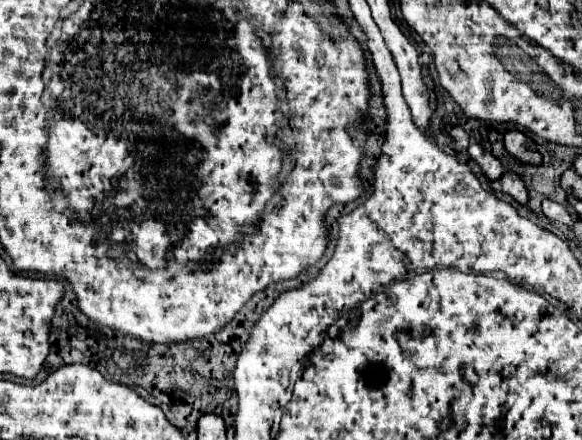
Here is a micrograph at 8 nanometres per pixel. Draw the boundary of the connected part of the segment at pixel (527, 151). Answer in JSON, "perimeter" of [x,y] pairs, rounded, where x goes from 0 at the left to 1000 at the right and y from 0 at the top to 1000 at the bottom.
{"perimeter":[[[885,293],[868,298],[868,339],[888,361],[895,361],[899,370],[909,370],[909,375],[930,370],[930,348],[923,343],[919,325],[895,298],[885,298]]]}

